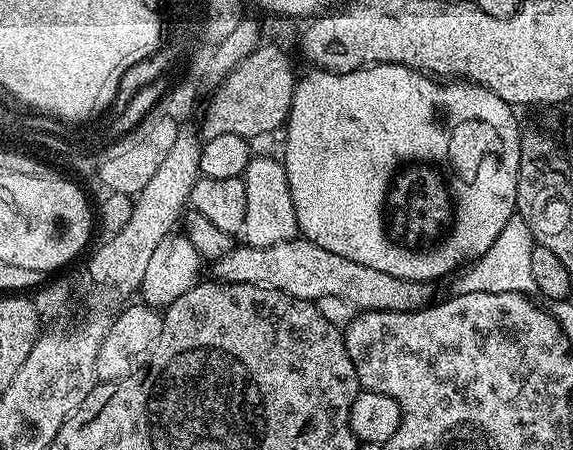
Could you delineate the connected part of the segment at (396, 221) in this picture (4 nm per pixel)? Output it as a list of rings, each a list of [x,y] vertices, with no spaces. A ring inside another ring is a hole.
[[[376,63],[373,67],[364,67],[342,75],[318,73],[309,69],[302,79],[300,76],[296,80],[289,118],[283,127],[283,164],[300,234],[331,253],[347,257],[347,261],[355,261],[379,273],[410,279],[416,283],[432,284],[433,279],[441,279],[453,270],[456,272],[462,265],[480,259],[483,253],[487,253],[487,249],[491,249],[491,245],[495,245],[495,237],[503,233],[503,225],[507,225],[507,221],[517,210],[517,174],[522,128],[517,127],[513,111],[510,104],[486,87],[479,87],[468,81],[438,81],[422,72],[394,63]]]

